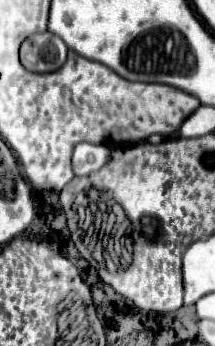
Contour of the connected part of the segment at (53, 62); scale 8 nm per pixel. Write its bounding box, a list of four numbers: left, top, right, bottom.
[19,31,67,73]

